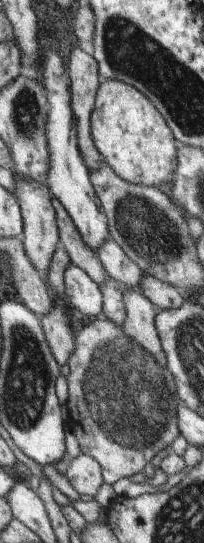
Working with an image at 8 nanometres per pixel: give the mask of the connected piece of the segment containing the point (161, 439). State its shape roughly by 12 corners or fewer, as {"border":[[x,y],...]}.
{"border":[[152,306],[68,356],[69,431],[106,484],[178,437]]}

